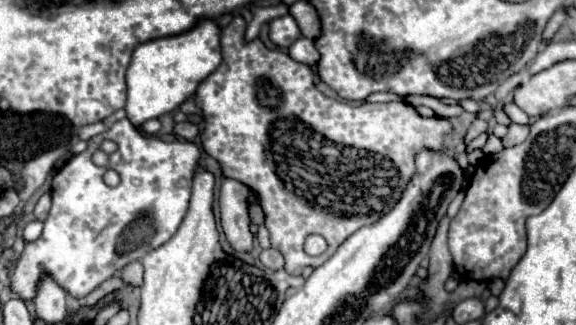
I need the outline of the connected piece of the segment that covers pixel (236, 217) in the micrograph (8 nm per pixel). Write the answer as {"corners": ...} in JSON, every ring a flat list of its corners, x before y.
{"corners":[[225,180,221,186,221,226,227,240,237,252,247,252,253,248,253,234,249,230,249,188,239,180]]}

